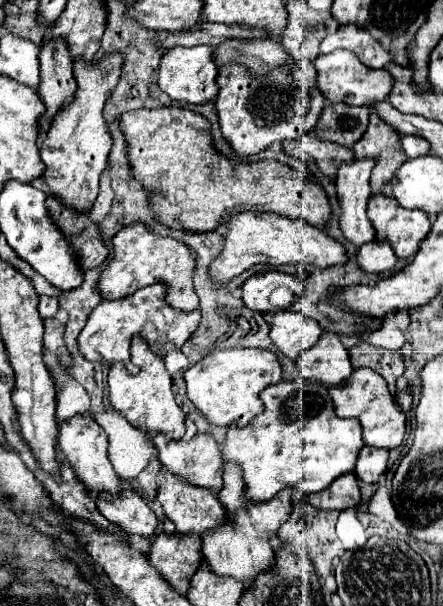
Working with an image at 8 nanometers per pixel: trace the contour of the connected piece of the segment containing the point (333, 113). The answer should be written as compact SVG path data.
M330 104L324 108L318 126L314 130L322 140L332 140L342 146L352 146L366 132L370 108L366 106L348 106L348 104Z

